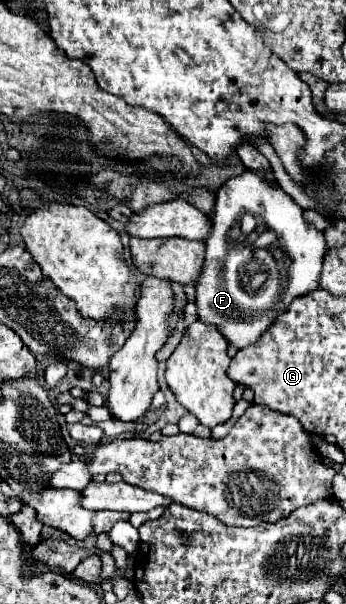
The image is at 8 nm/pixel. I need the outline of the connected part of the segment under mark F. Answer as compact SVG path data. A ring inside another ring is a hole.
M244 171L238 177L228 179L220 189L218 189L218 199L216 207L212 213L212 235L204 241L206 245L206 261L204 269L200 275L200 281L196 285L196 303L198 303L198 317L204 323L216 325L220 333L236 347L242 349L248 343L254 343L266 327L280 315L288 303L298 297L306 295L308 291L318 289L318 277L322 269L322 259L326 253L326 243L324 235L320 231L312 231L308 223L304 223L304 209L296 205L296 201L278 185L278 183L268 183L264 175L256 175L256 171ZM250 213L254 217L260 217L270 231L276 233L276 241L264 249L254 247L250 243L238 243L230 239L230 229L238 221L240 215Z

